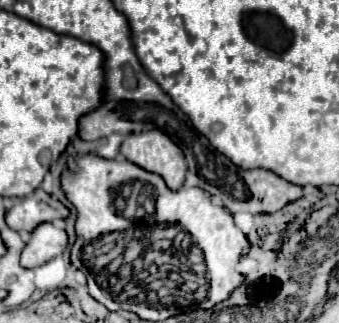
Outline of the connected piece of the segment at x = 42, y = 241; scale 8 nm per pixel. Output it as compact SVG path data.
M51 222L39 224L33 232L29 242L21 252L21 266L23 268L37 268L47 260L63 254L67 248L67 234L61 228L55 228Z

